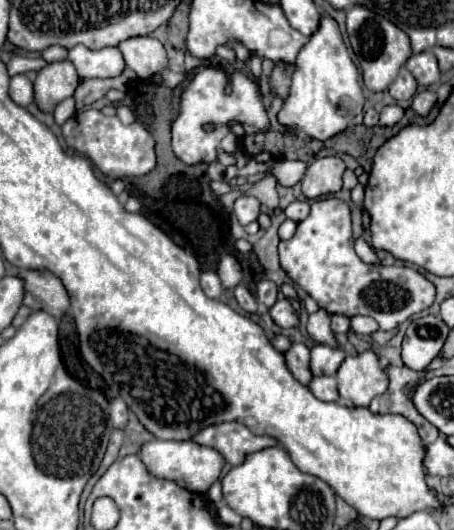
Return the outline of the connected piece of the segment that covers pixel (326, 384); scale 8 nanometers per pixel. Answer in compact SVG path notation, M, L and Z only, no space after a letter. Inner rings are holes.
M320 376L320 378L312 378L310 386L312 394L318 398L318 400L324 400L324 402L338 402L340 400L340 394L338 394L338 388L336 388L336 378L334 376Z

